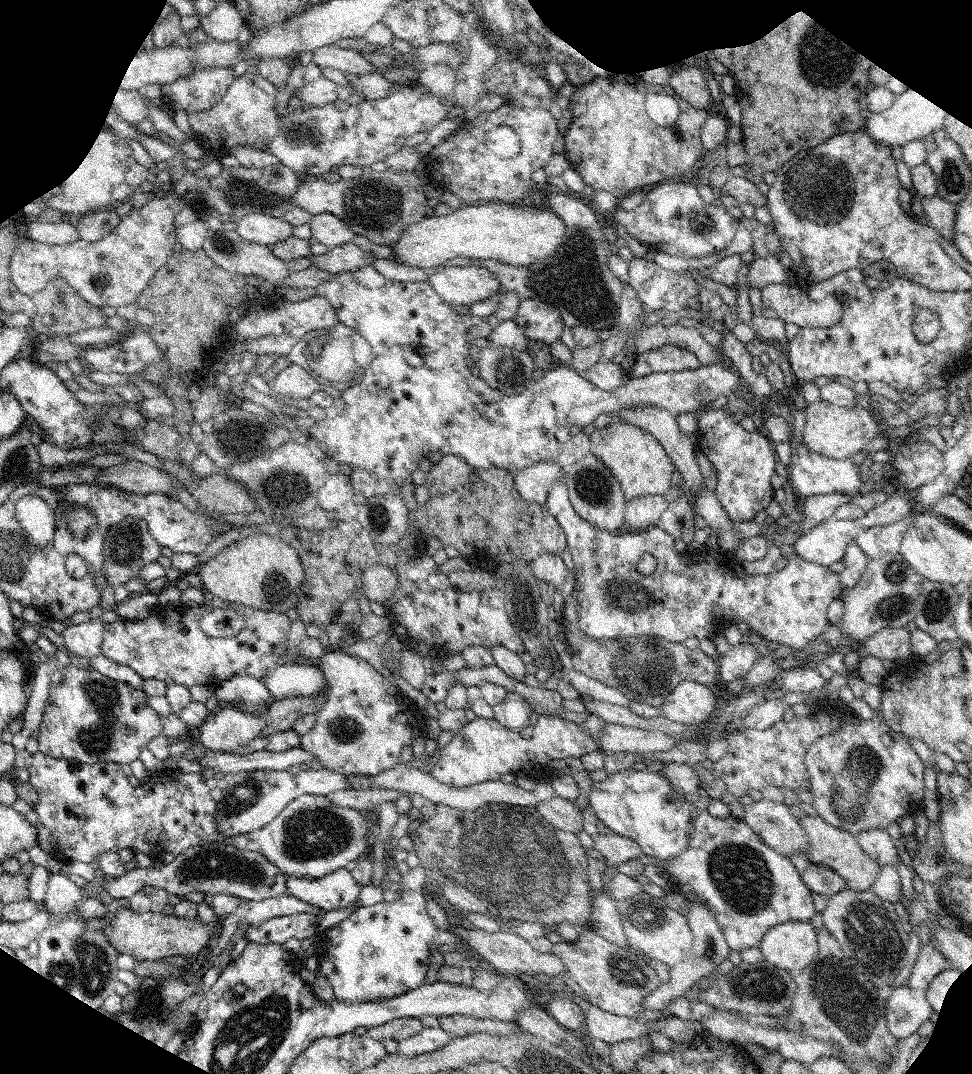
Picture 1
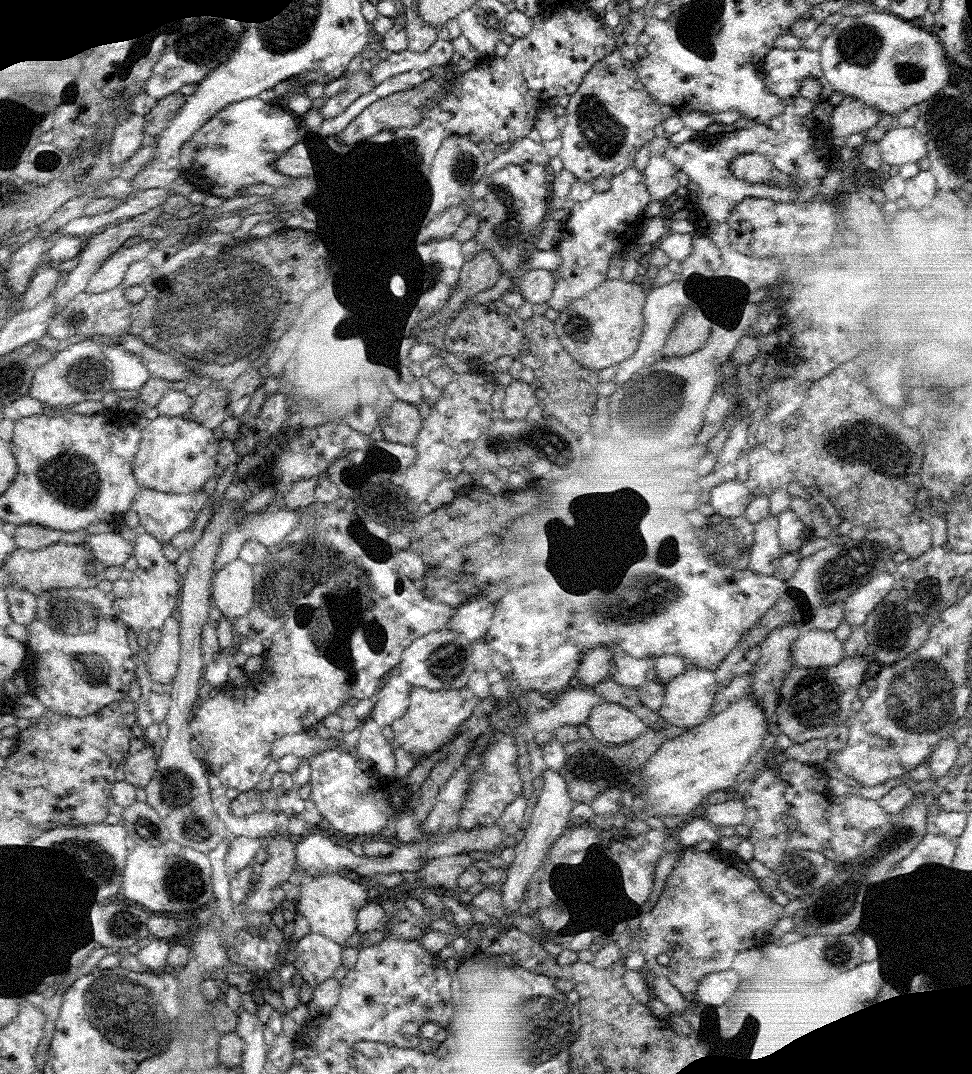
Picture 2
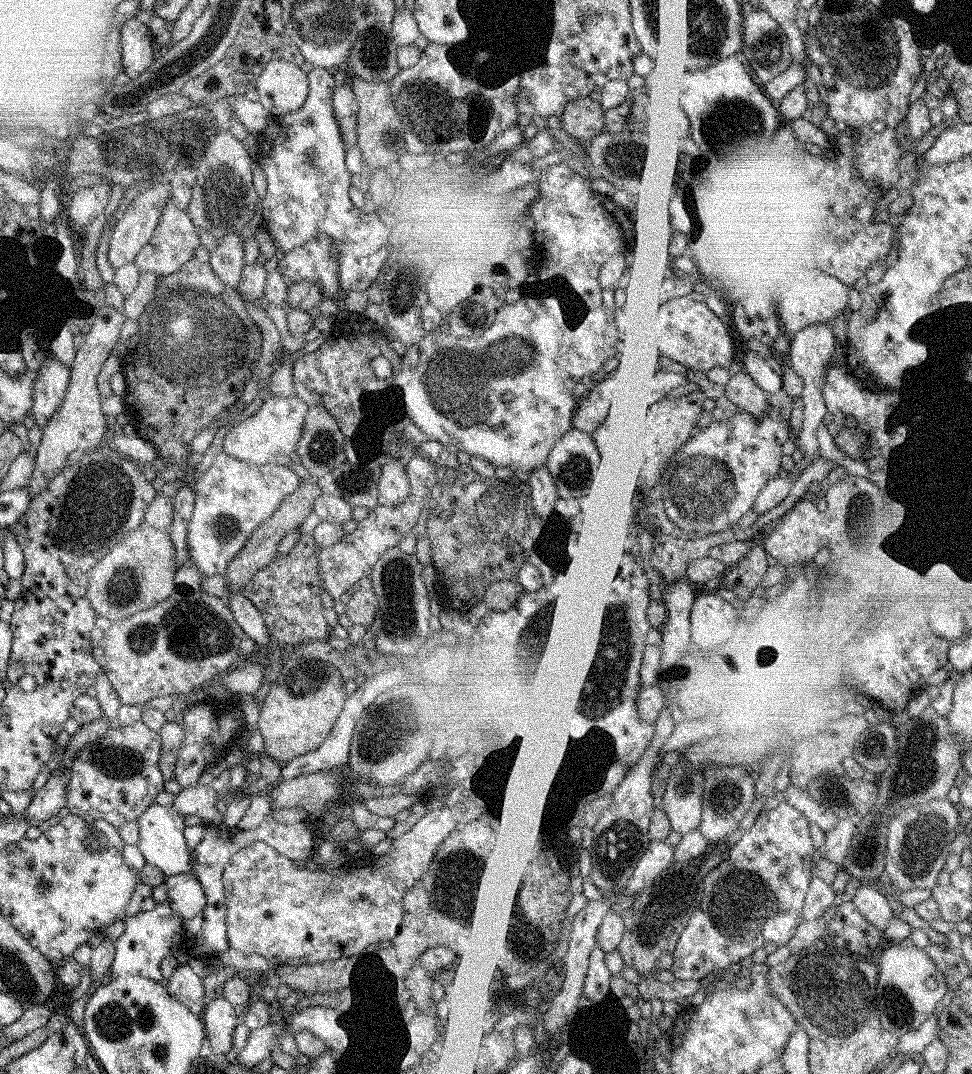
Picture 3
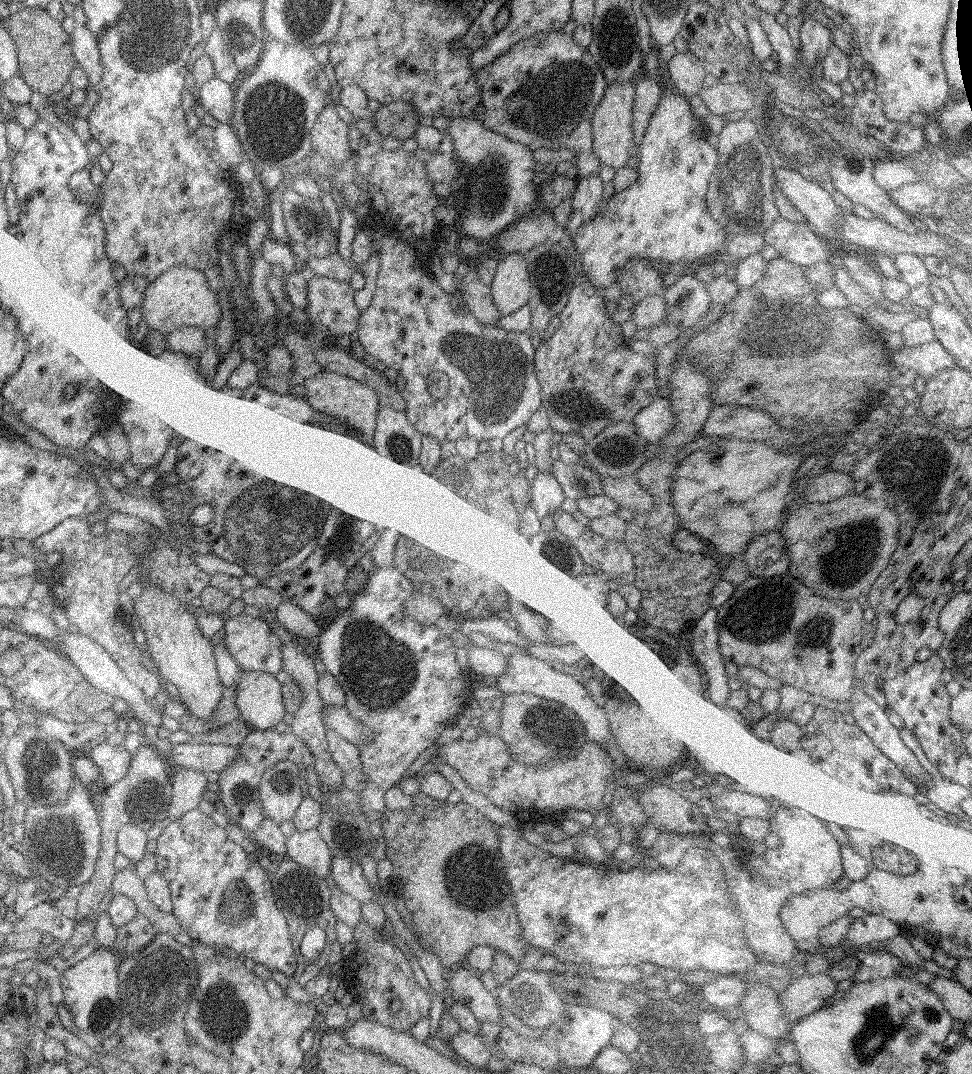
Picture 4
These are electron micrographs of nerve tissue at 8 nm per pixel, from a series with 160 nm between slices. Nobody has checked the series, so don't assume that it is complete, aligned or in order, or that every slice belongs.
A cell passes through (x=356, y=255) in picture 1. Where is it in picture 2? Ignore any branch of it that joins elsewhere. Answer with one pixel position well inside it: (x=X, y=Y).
(x=776, y=655)

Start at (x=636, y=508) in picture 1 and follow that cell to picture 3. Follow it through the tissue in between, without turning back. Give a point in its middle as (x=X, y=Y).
(x=594, y=408)

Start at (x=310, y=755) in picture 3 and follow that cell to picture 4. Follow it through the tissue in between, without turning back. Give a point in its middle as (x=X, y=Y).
(x=527, y=675)

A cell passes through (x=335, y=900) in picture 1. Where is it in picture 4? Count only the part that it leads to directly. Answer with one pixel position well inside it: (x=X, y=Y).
(x=954, y=334)

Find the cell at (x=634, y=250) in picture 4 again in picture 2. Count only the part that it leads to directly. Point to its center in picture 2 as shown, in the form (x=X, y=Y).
(x=69, y=469)

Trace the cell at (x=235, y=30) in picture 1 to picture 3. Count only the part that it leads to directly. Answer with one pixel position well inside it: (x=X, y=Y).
(x=794, y=1054)

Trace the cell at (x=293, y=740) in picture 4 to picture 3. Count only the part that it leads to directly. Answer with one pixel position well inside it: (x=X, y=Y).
(x=727, y=795)

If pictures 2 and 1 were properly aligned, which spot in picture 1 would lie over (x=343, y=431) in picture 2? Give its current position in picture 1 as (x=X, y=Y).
(x=517, y=701)

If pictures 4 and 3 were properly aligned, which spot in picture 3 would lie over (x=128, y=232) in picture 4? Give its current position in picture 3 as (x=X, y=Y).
(x=874, y=237)

